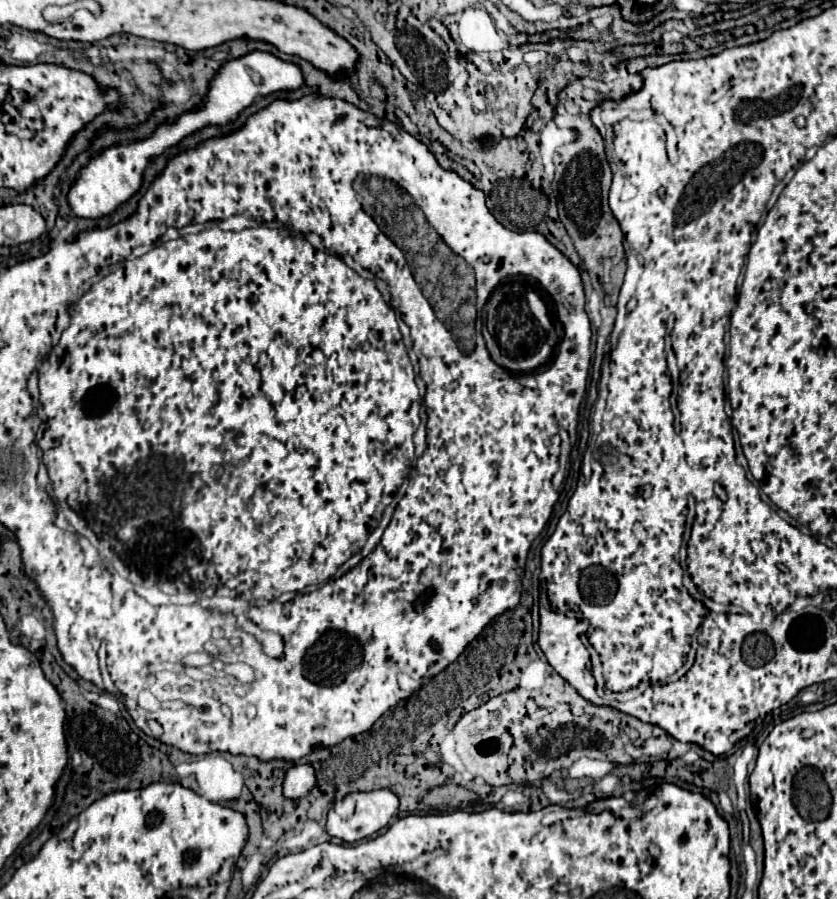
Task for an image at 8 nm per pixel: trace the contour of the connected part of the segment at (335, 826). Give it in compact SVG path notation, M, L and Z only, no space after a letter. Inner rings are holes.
M387 788L359 792L355 794L355 814L351 818L341 818L335 810L329 810L327 832L345 842L357 842L385 828L397 810L399 798Z

